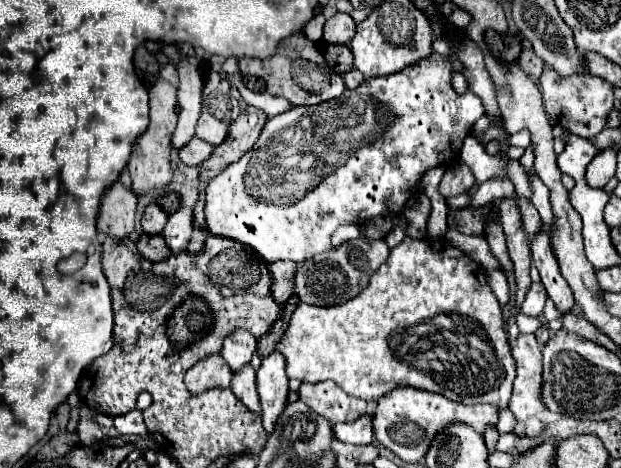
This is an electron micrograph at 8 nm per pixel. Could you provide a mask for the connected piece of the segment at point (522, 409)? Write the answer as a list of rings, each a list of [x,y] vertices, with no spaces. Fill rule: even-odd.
[[[518,336],[512,344],[512,354],[518,362],[518,374],[508,408],[520,422],[524,422],[526,436],[534,438],[546,430],[546,422],[538,418],[546,406],[542,402],[542,352],[536,336]]]

